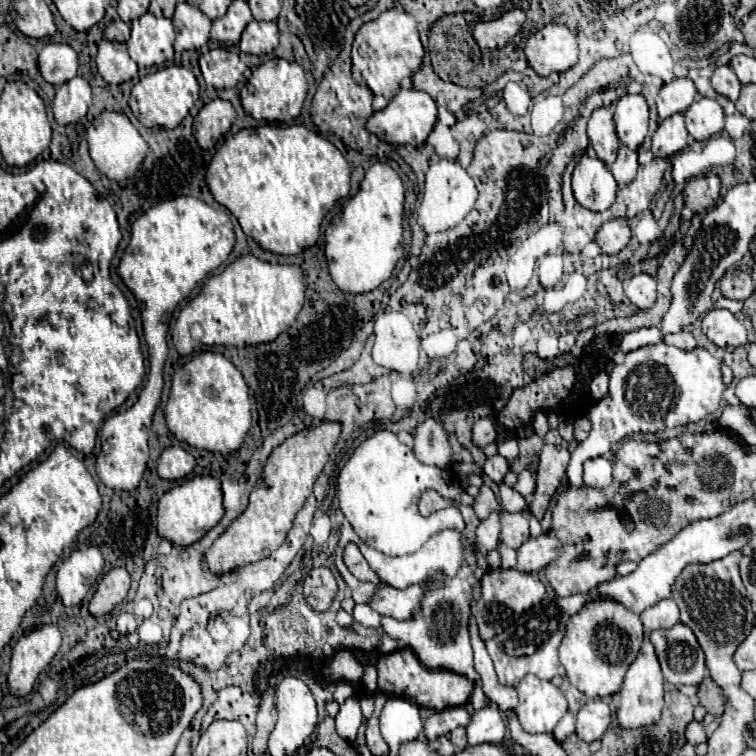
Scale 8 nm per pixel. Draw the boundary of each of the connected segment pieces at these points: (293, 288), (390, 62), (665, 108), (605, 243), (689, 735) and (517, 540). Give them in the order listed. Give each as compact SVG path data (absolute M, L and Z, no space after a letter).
M252 254L236 258L224 272L210 276L200 294L182 310L172 330L176 350L186 356L196 346L250 346L272 342L298 316L304 304L306 272L296 264L270 264Z
M390 8L384 10L376 20L370 20L360 26L356 32L351 50L352 77L368 86L374 94L382 94L390 100L400 90L400 80L412 76L424 58L424 48L418 38L416 20L404 8Z
M674 78L672 82L662 86L662 90L656 98L658 116L664 120L676 112L684 112L694 102L696 94L698 94L698 90L694 88L692 80Z
M608 220L596 234L596 244L604 254L618 254L630 242L628 220Z
M690 722L686 726L686 740L690 744L700 744L700 742L706 742L706 734L704 734L704 728L700 722Z
M498 510L500 514L500 526L502 526L502 532L500 532L500 542L506 544L508 548L520 548L528 538L528 516L522 514L522 512L502 512Z

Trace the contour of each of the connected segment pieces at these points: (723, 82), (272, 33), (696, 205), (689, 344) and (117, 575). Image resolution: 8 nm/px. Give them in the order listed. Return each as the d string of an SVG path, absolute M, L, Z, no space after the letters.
M718 66L714 70L714 76L712 76L712 84L714 84L714 90L730 100L736 100L738 94L740 94L740 80L738 76L734 74L734 70L730 66Z
M252 20L240 38L240 50L248 54L268 54L278 46L276 22L256 22Z
M716 174L696 176L686 184L682 194L692 212L704 212L712 208L720 196L720 178Z
M682 330L682 332L676 332L676 334L666 334L664 342L670 344L670 346L676 346L676 348L682 348L684 352L690 352L690 348L696 348L696 338L692 336L690 330Z
M112 568L110 572L106 572L98 584L98 590L94 592L92 600L90 600L90 614L92 616L104 616L110 610L114 610L128 594L130 588L130 574L126 568Z

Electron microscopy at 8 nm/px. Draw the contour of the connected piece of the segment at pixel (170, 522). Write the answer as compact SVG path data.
M194 476L190 480L184 480L184 484L168 490L160 502L158 502L158 534L172 544L188 546L198 542L210 528L214 528L222 516L222 488L220 480L214 476Z

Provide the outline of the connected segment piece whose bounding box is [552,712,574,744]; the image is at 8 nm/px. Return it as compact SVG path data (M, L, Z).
M566 714L560 722L558 722L558 726L556 726L556 730L552 732L554 734L554 738L562 744L562 742L566 742L566 738L570 736L570 734L574 734L574 714Z

